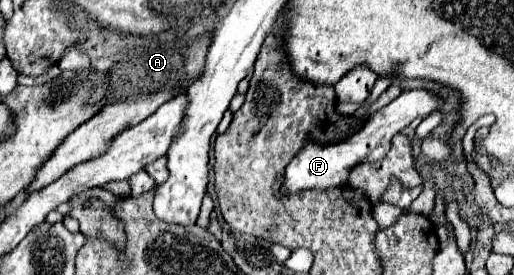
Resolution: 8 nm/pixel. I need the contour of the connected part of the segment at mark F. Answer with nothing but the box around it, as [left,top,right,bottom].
[286,89,442,191]

